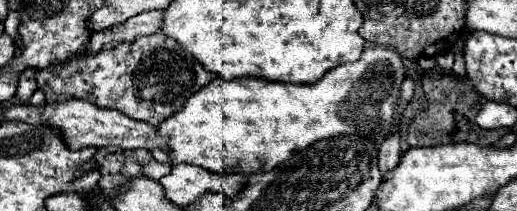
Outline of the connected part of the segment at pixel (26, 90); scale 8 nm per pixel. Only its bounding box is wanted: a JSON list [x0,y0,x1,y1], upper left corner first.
[16,76,38,102]

